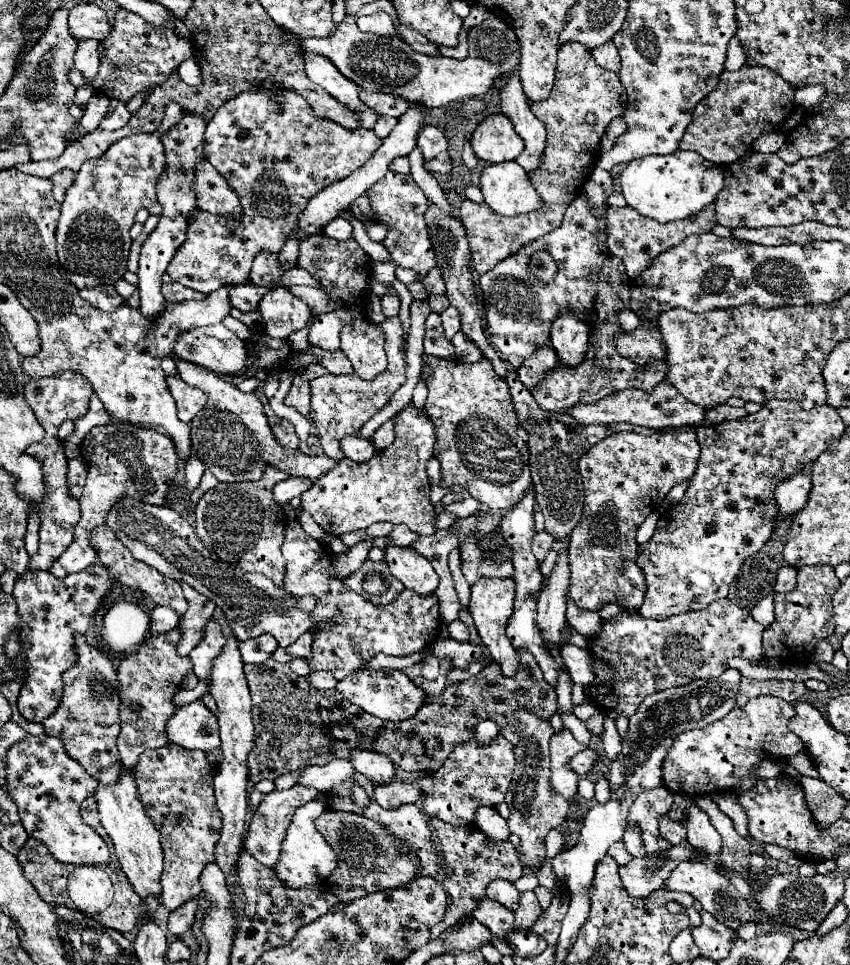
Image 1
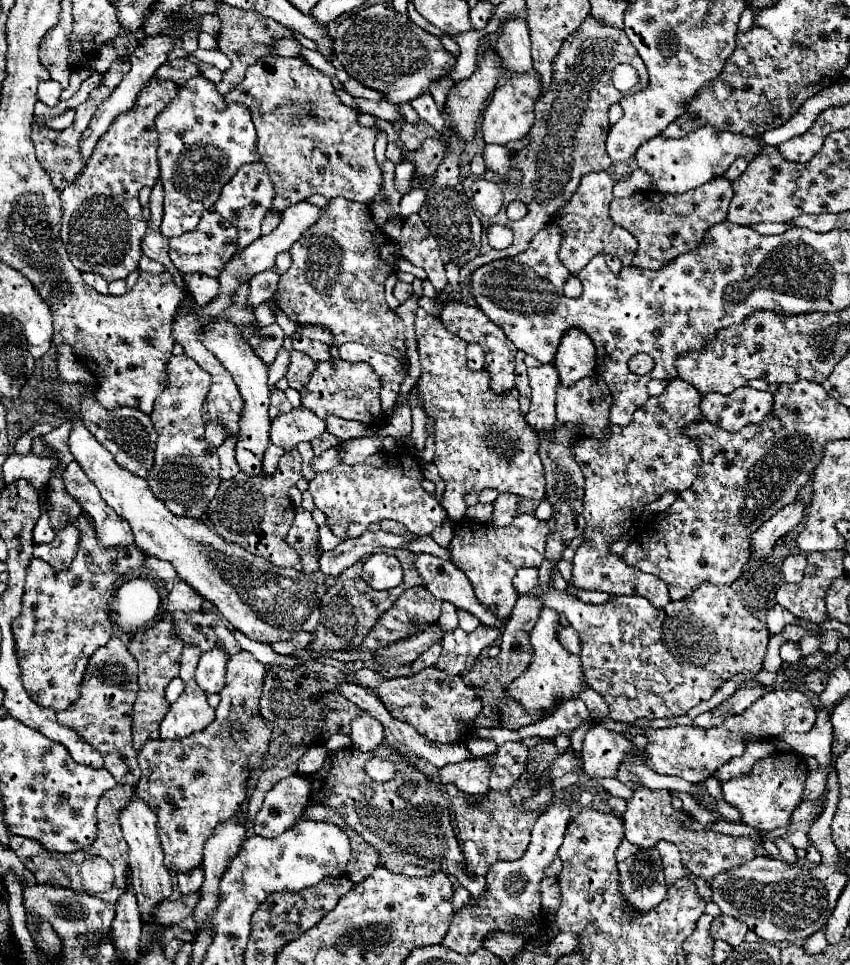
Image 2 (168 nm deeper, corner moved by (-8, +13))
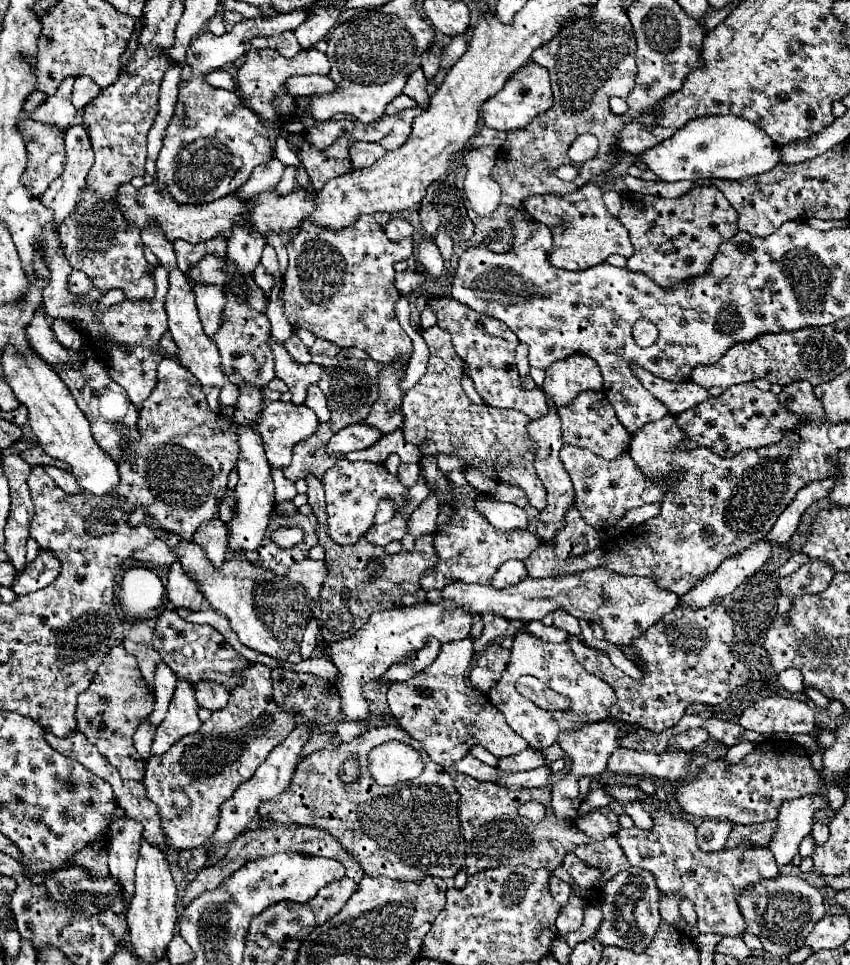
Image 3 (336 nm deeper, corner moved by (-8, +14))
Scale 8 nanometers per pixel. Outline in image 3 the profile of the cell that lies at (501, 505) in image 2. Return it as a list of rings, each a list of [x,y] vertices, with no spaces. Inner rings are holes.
[[[498,483],[496,487],[496,495],[494,495],[498,501],[504,501],[504,503],[514,503],[518,507],[526,507],[528,505],[528,499],[526,499],[526,493],[516,487],[516,485],[504,485],[504,483]]]

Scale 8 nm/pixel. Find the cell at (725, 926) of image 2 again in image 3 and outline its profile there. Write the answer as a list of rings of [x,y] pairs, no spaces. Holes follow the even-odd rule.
[[[662,809],[650,811],[654,827],[642,831],[638,827],[620,829],[616,833],[620,849],[626,853],[632,867],[650,871],[656,877],[656,887],[662,895],[676,893],[678,899],[688,899],[698,915],[700,933],[718,933],[724,937],[742,935],[746,923],[738,907],[738,895],[744,889],[756,885],[756,881],[778,877],[776,861],[766,847],[748,849],[722,849],[714,853],[704,853],[696,847],[696,827],[688,821],[674,819]]]

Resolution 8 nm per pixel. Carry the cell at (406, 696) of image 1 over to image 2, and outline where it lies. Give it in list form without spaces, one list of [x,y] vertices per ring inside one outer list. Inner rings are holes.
[[[434,666],[424,668],[422,672],[406,678],[404,676],[384,678],[382,674],[370,668],[362,668],[356,670],[356,684],[374,692],[394,718],[408,722],[422,736],[434,742],[452,742],[452,744],[460,742],[458,734],[464,730],[472,730],[472,720],[480,712],[480,704],[482,704],[476,698],[474,690],[468,688],[460,676],[448,676]]]

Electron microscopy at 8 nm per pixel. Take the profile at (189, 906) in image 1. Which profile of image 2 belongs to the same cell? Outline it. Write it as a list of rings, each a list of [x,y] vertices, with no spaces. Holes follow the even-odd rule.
[[[200,868],[188,872],[188,874],[180,874],[178,876],[178,888],[180,888],[180,894],[186,896],[186,894],[192,894],[192,892],[198,892],[202,888],[202,882],[204,882],[204,874]]]

